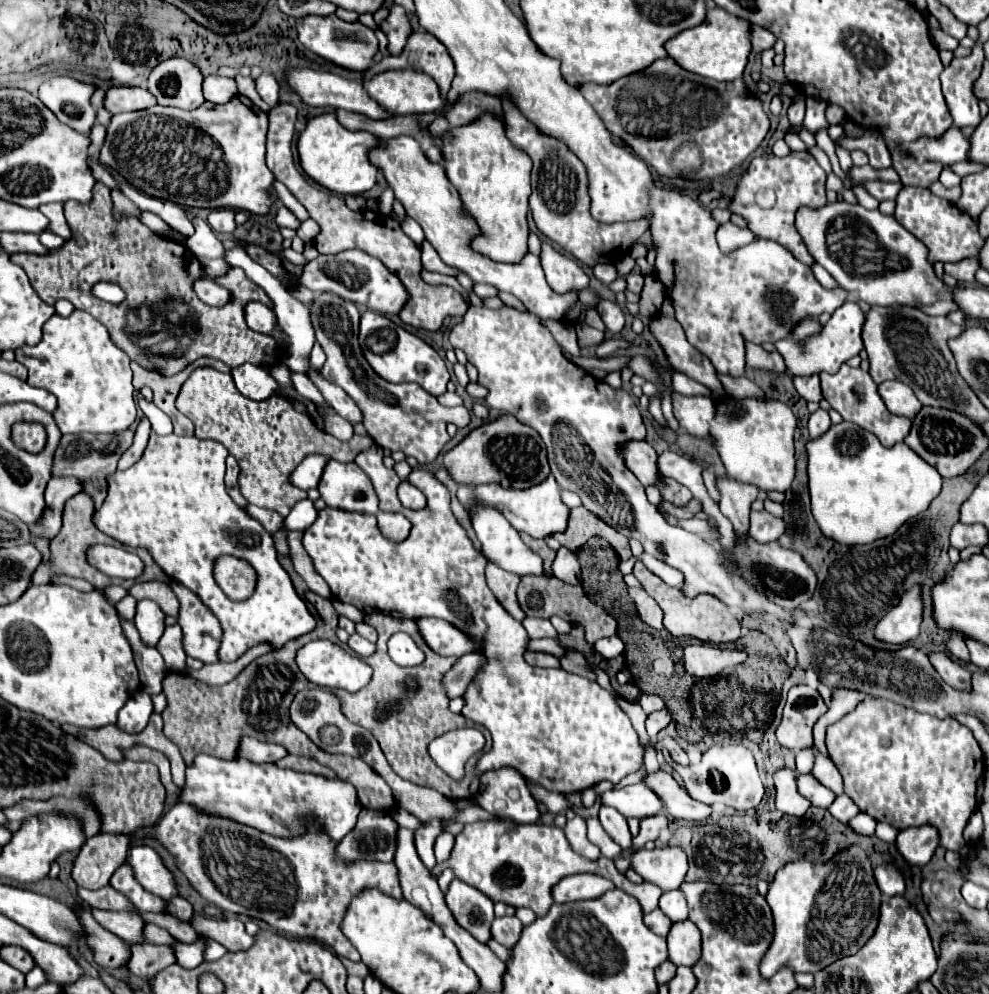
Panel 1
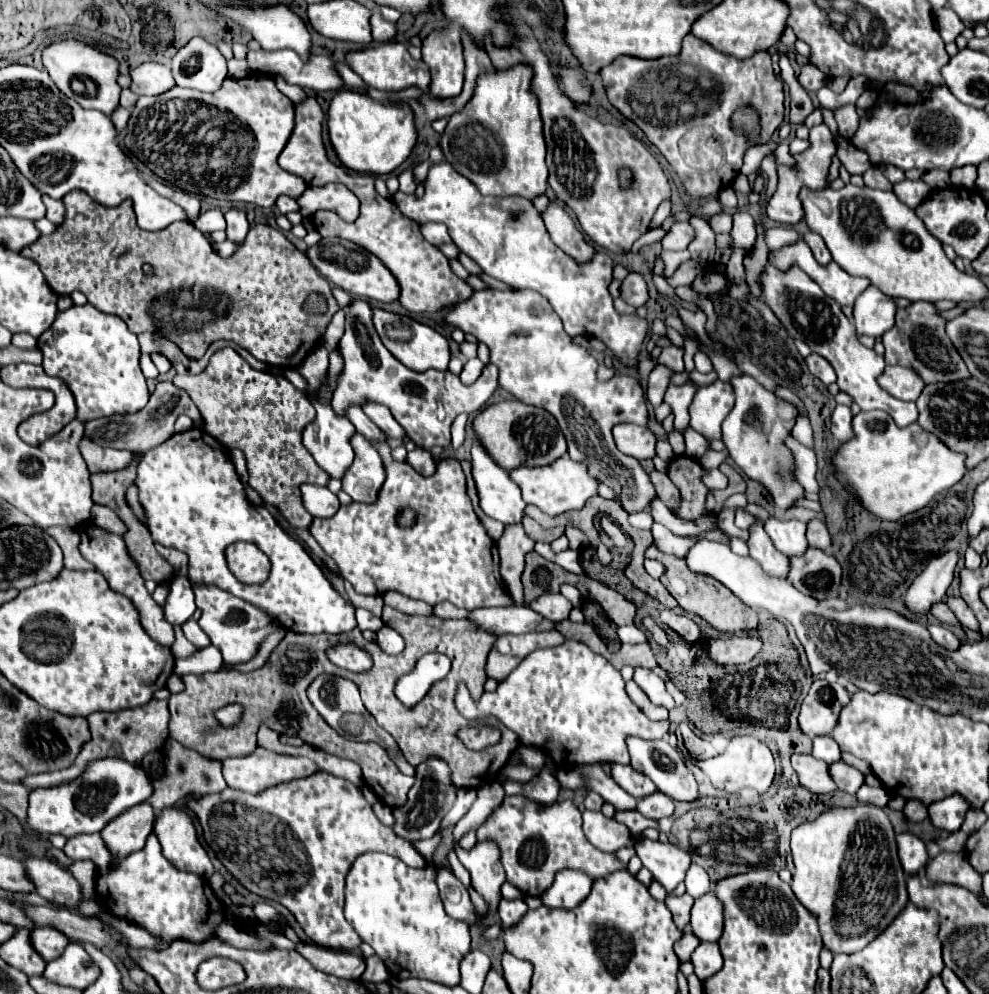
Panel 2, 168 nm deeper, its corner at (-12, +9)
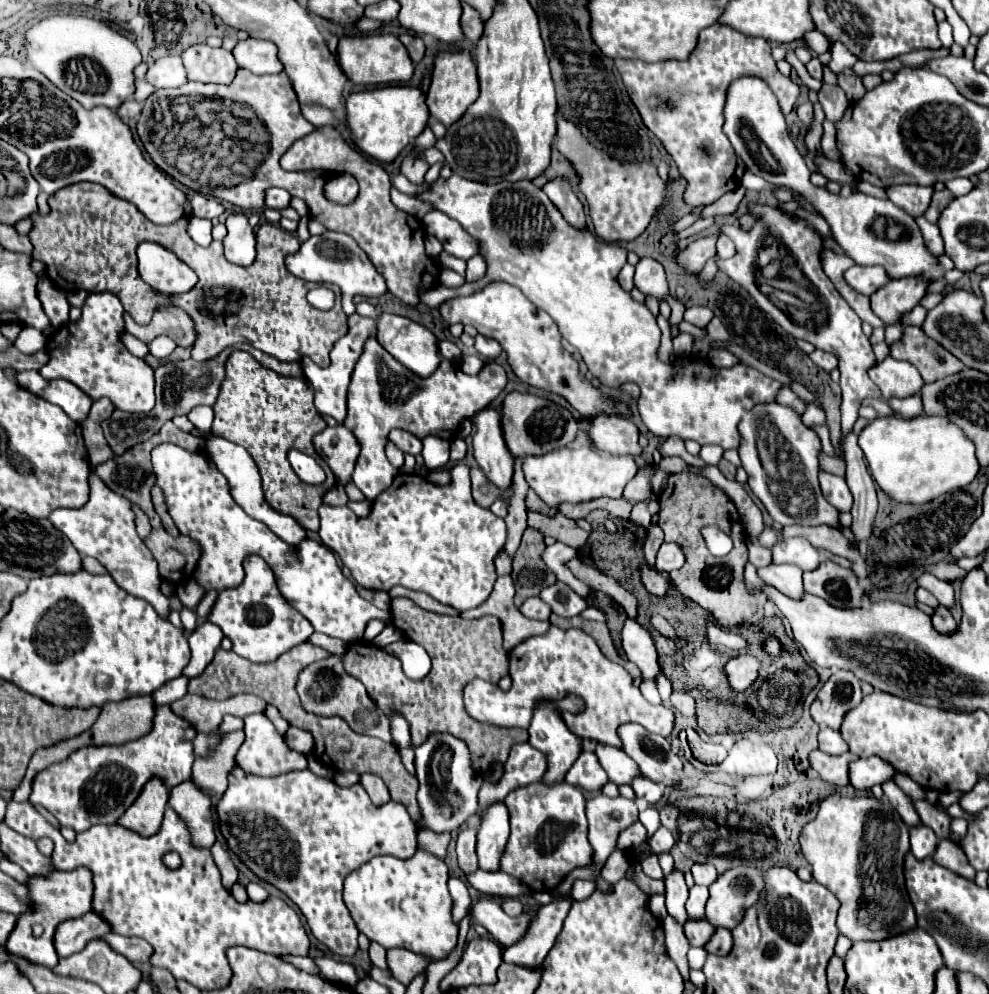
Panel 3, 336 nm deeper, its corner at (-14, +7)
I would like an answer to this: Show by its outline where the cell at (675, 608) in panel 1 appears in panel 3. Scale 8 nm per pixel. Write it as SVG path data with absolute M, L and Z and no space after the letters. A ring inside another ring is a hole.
M678 472L668 476L668 484L664 492L658 496L658 504L660 504L658 526L664 530L664 542L678 544L686 556L684 566L670 574L670 580L676 586L676 590L684 598L708 610L722 628L738 628L738 626L750 626L762 622L766 598L762 594L752 596L744 588L742 572L748 560L746 544L742 536L744 528L730 498L708 478L692 472ZM700 526L718 526L720 530L732 534L734 550L724 558L712 556L700 534Z

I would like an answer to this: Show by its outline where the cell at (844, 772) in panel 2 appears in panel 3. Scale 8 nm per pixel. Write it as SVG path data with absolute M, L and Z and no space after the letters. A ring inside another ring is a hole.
M878 756L860 758L860 760L850 762L850 766L848 766L850 784L856 790L870 790L874 784L882 784L882 782L890 780L894 774L896 774L896 770L888 768L888 764L884 764L884 760L880 760Z

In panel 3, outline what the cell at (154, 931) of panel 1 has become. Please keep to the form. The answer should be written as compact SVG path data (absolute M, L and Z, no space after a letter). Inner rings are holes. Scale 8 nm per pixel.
M280 956L282 960L286 960L286 962L290 962L290 964L294 964L296 968L300 968L300 970L306 970L306 972L310 972L310 974L320 974L318 972L318 968L314 966L314 962L308 958L308 956Z

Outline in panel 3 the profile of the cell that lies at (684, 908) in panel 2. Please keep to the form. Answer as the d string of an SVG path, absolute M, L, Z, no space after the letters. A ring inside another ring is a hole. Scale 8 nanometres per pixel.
M700 886L690 888L690 898L686 902L688 920L702 920L704 918L706 900L708 900L708 888L700 888Z

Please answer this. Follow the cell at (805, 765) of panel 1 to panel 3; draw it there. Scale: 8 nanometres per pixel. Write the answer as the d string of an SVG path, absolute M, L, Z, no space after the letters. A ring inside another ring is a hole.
M820 728L818 744L820 744L820 750L822 752L832 754L832 756L838 756L838 754L848 752L848 744L844 744L842 736L836 730L830 730L830 728Z

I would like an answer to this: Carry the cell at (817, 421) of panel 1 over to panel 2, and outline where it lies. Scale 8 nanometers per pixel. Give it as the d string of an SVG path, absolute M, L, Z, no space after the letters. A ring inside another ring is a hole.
M836 406L834 414L832 414L832 434L840 444L854 438L852 412L848 406Z

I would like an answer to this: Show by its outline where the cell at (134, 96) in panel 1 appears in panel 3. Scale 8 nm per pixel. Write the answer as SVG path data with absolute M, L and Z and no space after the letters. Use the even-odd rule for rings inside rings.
M166 56L156 60L146 72L146 82L150 82L156 90L184 86L188 80L180 56Z

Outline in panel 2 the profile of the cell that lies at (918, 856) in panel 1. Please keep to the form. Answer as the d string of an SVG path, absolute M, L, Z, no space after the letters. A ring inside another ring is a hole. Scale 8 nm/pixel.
M954 794L954 798L946 798L942 802L934 802L934 806L928 806L932 824L948 832L956 832L962 826L966 810L968 806L962 802L962 798L958 798L958 794Z

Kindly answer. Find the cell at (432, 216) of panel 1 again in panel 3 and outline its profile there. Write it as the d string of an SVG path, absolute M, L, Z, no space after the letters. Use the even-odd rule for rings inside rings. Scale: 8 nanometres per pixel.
M452 174L448 180L438 178L430 186L430 190L416 194L416 198L428 202L434 210L440 210L446 216L458 220L462 228L478 242L478 252L488 264L488 272L482 280L466 282L464 286L457 288L438 286L430 291L424 291L424 294L420 294L420 302L424 302L427 306L438 308L452 298L480 292L492 282L506 282L520 288L530 302L546 310L556 320L562 336L572 346L578 348L588 370L604 386L608 386L608 382L636 382L642 388L640 394L642 422L652 434L662 438L676 434L684 440L692 438L700 444L718 444L724 450L738 448L736 424L740 422L742 414L758 402L774 402L780 382L744 364L738 364L738 368L722 368L722 370L714 368L710 362L706 362L706 358L692 358L684 368L678 368L674 364L662 364L656 358L656 350L660 344L660 330L656 318L646 308L646 304L634 302L630 294L620 288L616 280L622 266L626 264L626 250L618 244L608 244L604 240L598 240L588 228L584 228L584 232L576 232L576 228L568 228L568 224L564 224L564 218L560 216L556 206L532 182L520 180L520 182L500 182L490 186Z

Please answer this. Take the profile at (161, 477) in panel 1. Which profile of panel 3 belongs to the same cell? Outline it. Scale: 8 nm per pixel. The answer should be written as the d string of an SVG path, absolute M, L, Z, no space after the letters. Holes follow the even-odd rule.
M160 444L152 450L152 466L156 486L164 494L168 514L172 516L178 532L200 544L194 580L204 590L220 592L240 586L244 578L244 556L260 554L272 568L280 594L312 624L316 632L340 640L360 640L368 620L382 618L390 622L386 610L378 610L372 602L358 596L354 584L344 578L334 552L324 544L320 546L314 540L304 540L298 546L290 546L266 524L252 520L232 500L226 476L216 468L216 464L212 464L212 460L206 460L206 452L188 452L176 444Z

